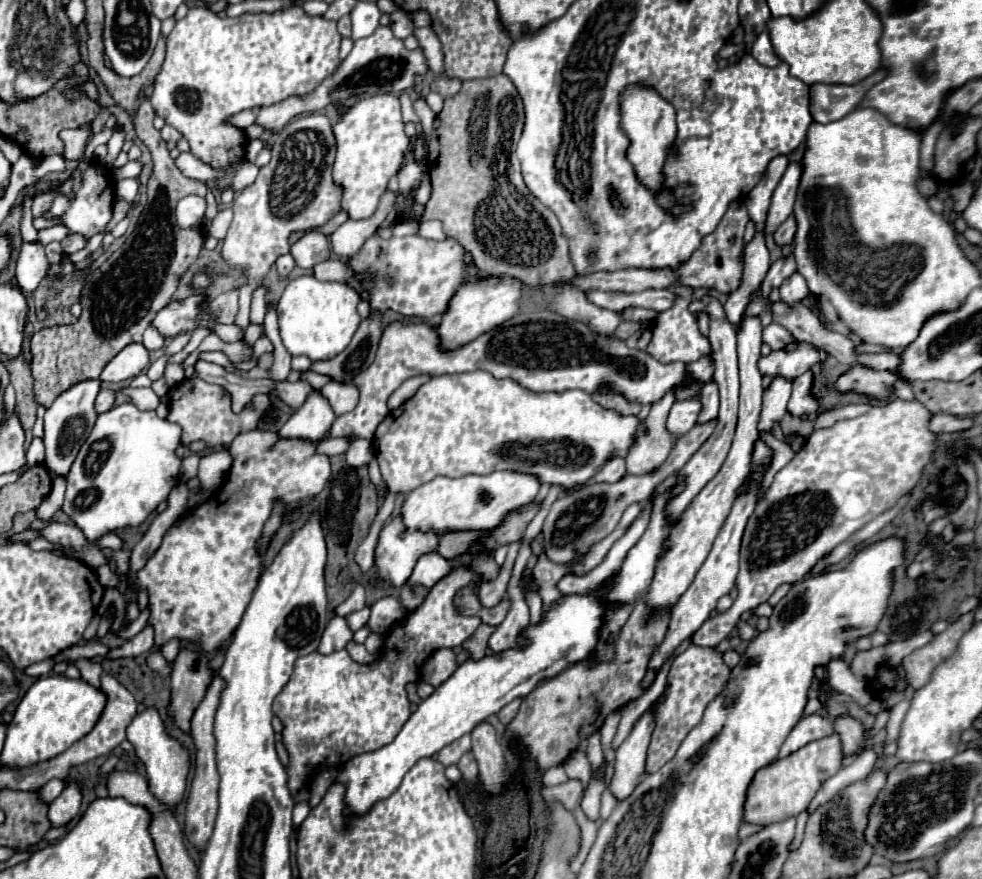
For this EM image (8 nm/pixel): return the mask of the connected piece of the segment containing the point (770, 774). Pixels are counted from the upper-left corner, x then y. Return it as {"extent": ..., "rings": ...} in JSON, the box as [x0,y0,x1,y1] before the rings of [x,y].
{"extent":[744,735,842,827],"rings":[[[830,735],[826,739],[818,739],[808,743],[806,747],[794,751],[784,759],[776,759],[774,763],[760,769],[748,789],[744,803],[744,823],[754,823],[766,827],[776,821],[784,821],[786,817],[796,817],[802,813],[812,797],[816,795],[822,781],[838,773],[842,761],[842,743],[838,735]]]}

